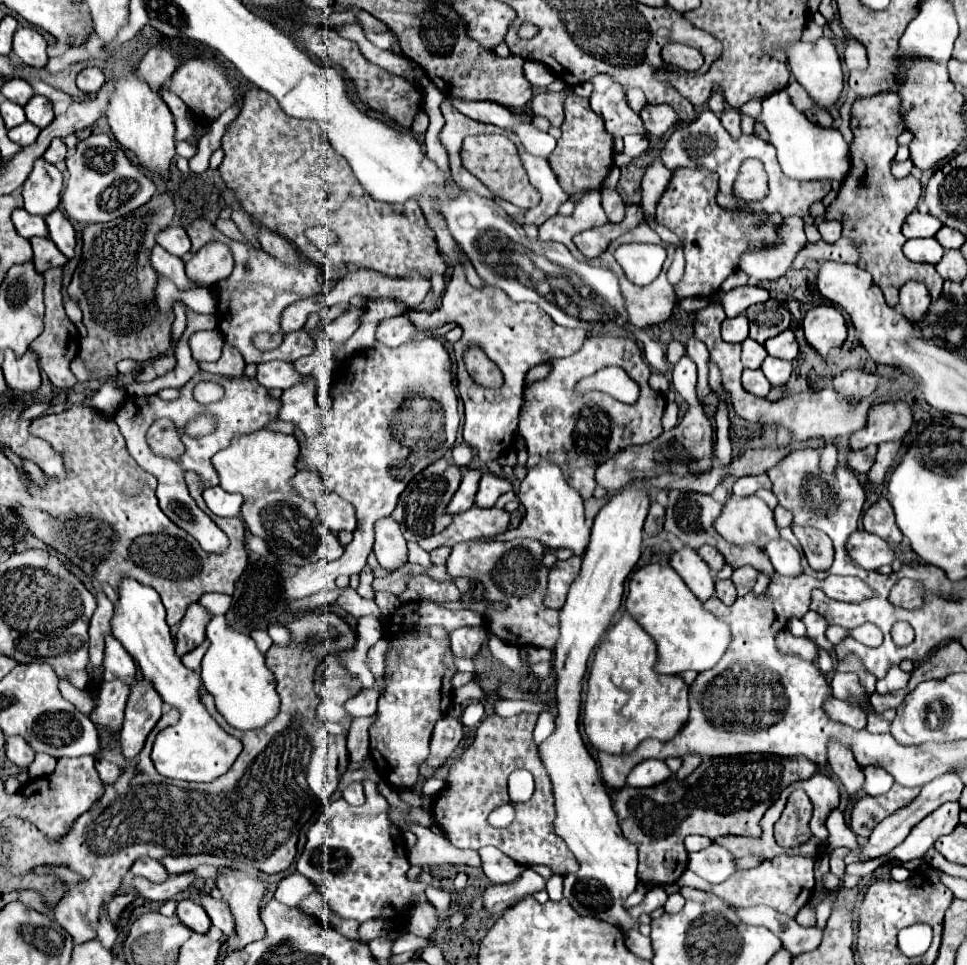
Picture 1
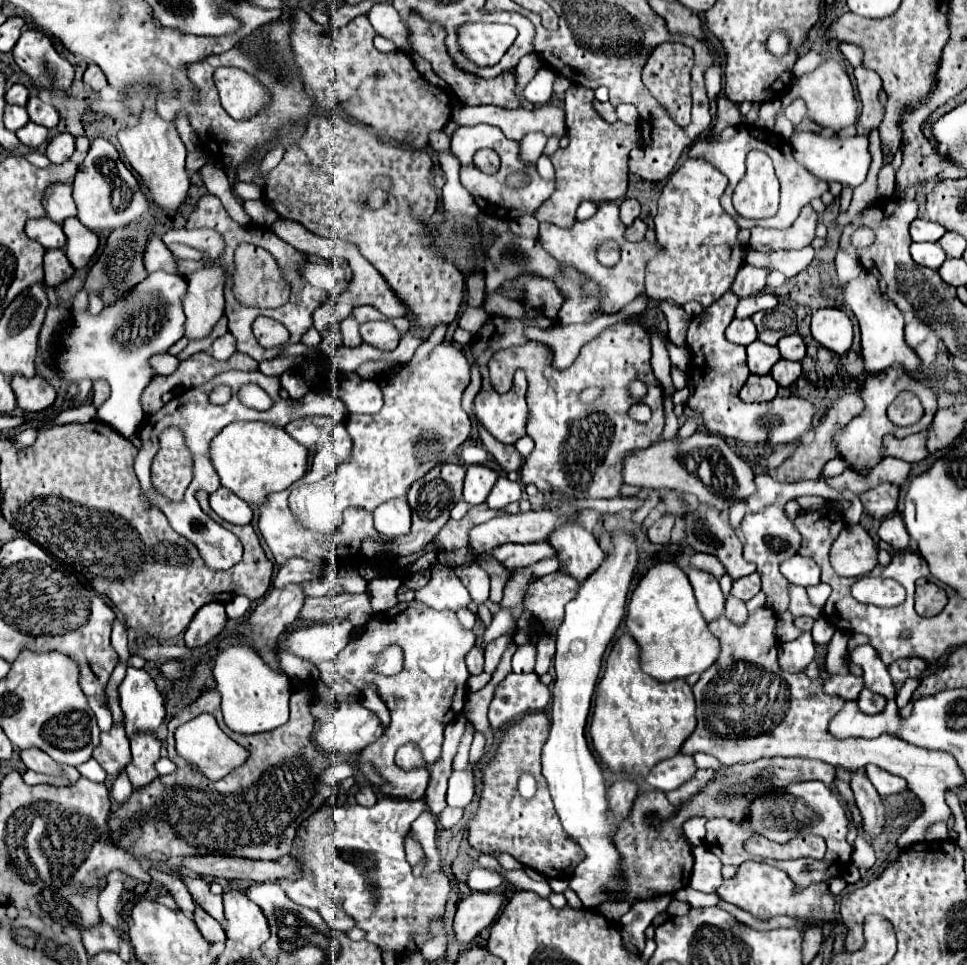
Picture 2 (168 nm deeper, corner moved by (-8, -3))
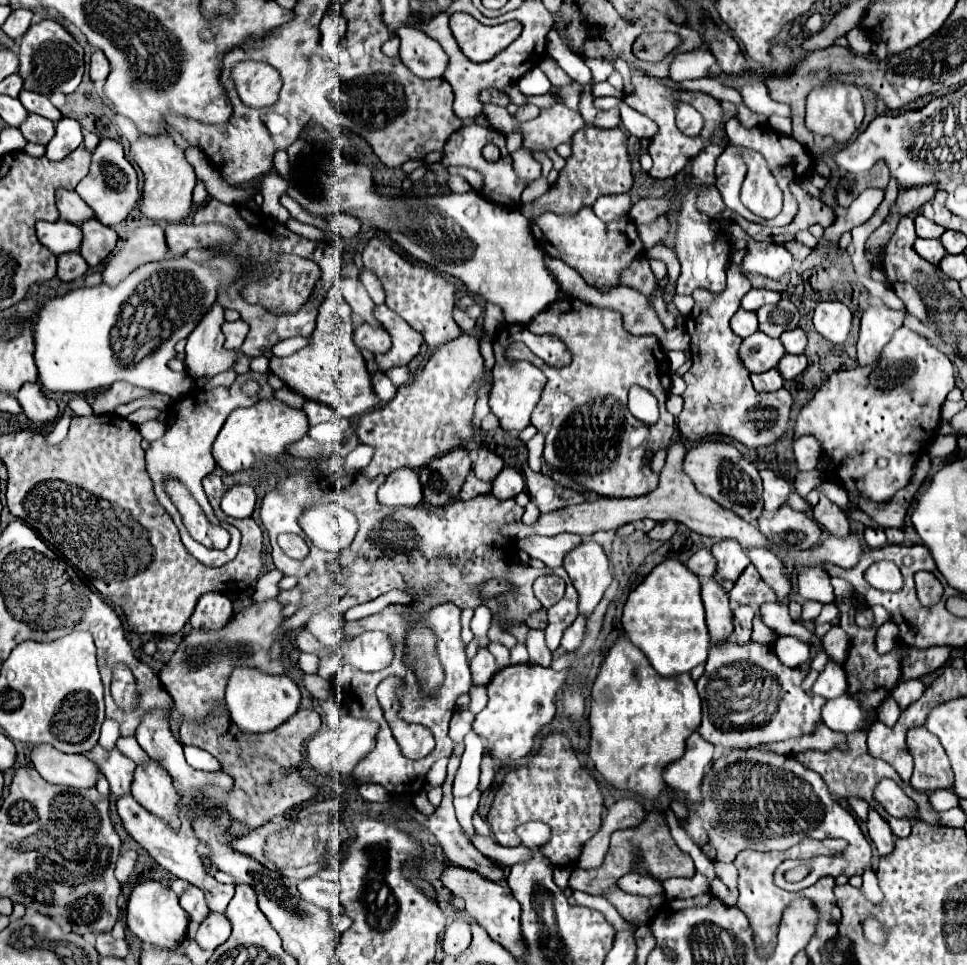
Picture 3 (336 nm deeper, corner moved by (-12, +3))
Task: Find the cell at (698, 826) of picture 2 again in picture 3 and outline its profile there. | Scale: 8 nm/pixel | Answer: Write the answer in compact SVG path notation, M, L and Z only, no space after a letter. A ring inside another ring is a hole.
M693 732L687 738L687 750L685 754L665 766L663 780L669 788L685 792L691 806L701 806L701 780L703 770L711 762L713 756L713 744L705 742L697 732Z

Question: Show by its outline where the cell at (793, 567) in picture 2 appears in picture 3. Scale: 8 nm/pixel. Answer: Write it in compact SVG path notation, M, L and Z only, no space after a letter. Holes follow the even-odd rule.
M799 568L797 584L799 594L805 600L817 600L821 604L835 602L835 594L829 584L829 574L823 568Z

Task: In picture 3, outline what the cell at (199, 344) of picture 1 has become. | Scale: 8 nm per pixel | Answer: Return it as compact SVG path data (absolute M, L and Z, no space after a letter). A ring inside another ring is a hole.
M237 320L237 322L225 322L223 324L223 334L225 334L225 348L229 350L239 350L245 336L247 336L247 330L249 326L243 322L243 320Z

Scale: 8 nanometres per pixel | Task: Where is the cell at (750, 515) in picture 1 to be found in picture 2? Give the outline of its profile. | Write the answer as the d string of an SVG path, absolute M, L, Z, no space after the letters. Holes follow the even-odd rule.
M775 504L763 508L757 514L745 516L745 520L741 522L741 532L745 534L745 558L747 562L753 562L757 566L757 572L761 576L761 590L767 596L767 606L775 614L783 614L789 606L789 580L785 580L785 576L779 572L779 564L797 554L801 546L801 534L795 530L785 510Z

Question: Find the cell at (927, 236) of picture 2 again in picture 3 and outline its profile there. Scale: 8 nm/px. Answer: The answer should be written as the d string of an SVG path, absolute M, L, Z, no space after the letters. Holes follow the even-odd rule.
M919 214L919 216L915 218L915 230L917 230L917 236L919 236L919 238L939 238L939 236L945 232L943 226L935 224L933 220L925 218L923 214Z

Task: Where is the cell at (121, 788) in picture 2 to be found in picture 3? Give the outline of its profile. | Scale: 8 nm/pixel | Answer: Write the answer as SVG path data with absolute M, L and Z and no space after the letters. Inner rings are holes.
M125 794L117 800L117 812L123 820L123 828L127 830L127 834L141 846L145 848L151 858L155 858L159 862L161 868L165 868L167 872L171 872L175 878L181 878L181 880L187 880L191 884L195 884L197 888L201 888L205 892L205 898L207 898L207 906L213 910L213 912L225 912L229 900L233 898L233 884L219 884L213 876L209 876L205 872L205 866L199 858L199 854L195 852L199 840L195 836L189 836L189 834L183 834L181 830L175 830L175 828L169 828L169 824L165 824L165 820L161 820L159 816L153 816L153 812L147 812L147 808L143 808L135 798L133 794Z

